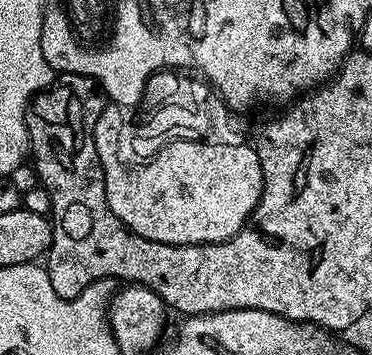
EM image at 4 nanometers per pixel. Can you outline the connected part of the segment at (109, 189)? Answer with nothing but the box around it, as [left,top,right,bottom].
[93,105,263,245]

